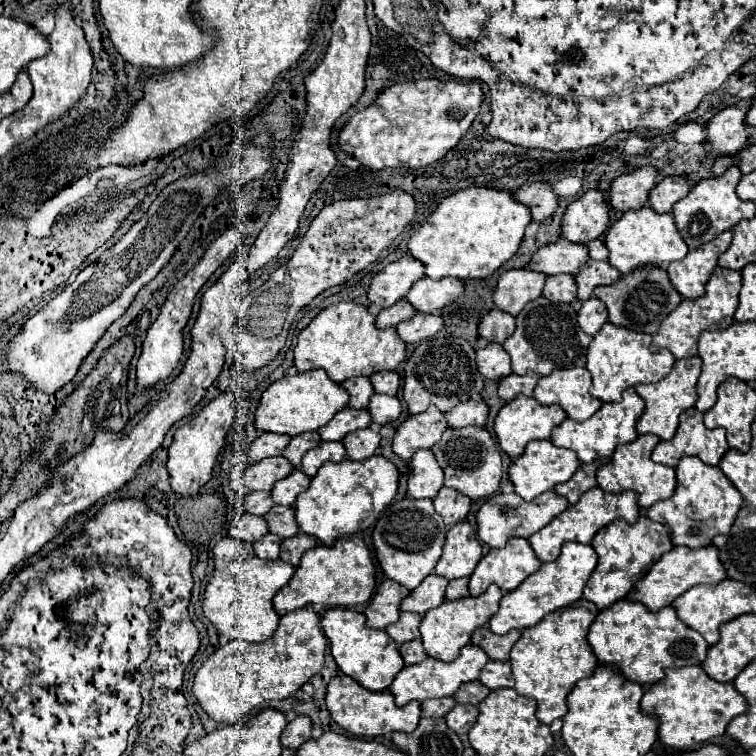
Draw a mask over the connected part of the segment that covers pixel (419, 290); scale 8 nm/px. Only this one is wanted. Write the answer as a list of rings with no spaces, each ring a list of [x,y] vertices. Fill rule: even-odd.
[[[423,277],[409,289],[405,299],[421,313],[435,313],[437,309],[455,303],[463,295],[463,291],[465,283],[455,277],[445,277],[439,281]]]

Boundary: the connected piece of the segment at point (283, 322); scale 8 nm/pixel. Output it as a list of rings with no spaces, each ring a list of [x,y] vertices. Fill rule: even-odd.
[[[393,191],[371,199],[343,199],[321,209],[309,225],[293,257],[281,265],[267,283],[236,304],[237,323],[233,327],[237,349],[243,353],[245,371],[257,371],[271,363],[287,341],[287,331],[299,309],[311,303],[321,291],[349,281],[355,273],[377,261],[383,249],[413,221],[415,201],[405,191]]]

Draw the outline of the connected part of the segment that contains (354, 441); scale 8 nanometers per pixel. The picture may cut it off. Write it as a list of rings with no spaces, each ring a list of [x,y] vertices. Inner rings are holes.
[[[359,429],[359,431],[351,431],[345,435],[345,439],[341,441],[347,449],[347,457],[353,461],[363,461],[371,455],[375,455],[377,447],[379,447],[381,435],[375,429]]]

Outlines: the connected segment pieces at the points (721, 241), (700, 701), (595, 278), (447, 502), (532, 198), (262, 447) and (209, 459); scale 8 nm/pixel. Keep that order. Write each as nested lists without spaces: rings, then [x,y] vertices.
[[[723,231],[711,243],[701,245],[695,251],[689,251],[685,259],[673,261],[667,269],[671,283],[685,299],[697,299],[705,291],[705,285],[717,267],[719,255],[731,245],[733,233]]]
[[[701,665],[667,671],[667,677],[649,685],[641,699],[645,713],[659,717],[659,739],[675,749],[695,749],[711,737],[723,735],[733,717],[747,711],[747,699],[733,683],[717,683]]]
[[[587,261],[581,269],[579,269],[579,273],[575,275],[575,279],[577,279],[577,297],[581,299],[581,301],[585,301],[591,293],[593,293],[593,289],[597,287],[597,285],[611,285],[611,283],[615,283],[617,279],[621,277],[621,273],[609,263],[609,261]]]
[[[443,487],[439,491],[439,495],[433,499],[433,505],[435,505],[435,511],[443,517],[445,525],[451,527],[457,521],[467,517],[467,513],[471,509],[471,499],[463,497],[463,493],[455,493],[453,489]]]
[[[547,181],[521,185],[517,191],[513,191],[513,195],[517,201],[531,207],[533,221],[545,221],[559,205],[559,195],[555,195],[551,183]]]
[[[261,433],[255,443],[251,445],[247,457],[249,461],[257,463],[265,457],[275,457],[275,455],[281,455],[285,451],[285,447],[289,445],[289,439],[291,437],[283,437],[283,435],[277,435],[277,433]]]
[[[230,391],[221,392],[207,407],[201,409],[201,413],[177,429],[175,439],[169,447],[169,485],[177,497],[181,495],[197,495],[207,481],[213,477],[213,469],[219,461],[219,453],[225,445],[225,435],[231,431],[231,425],[235,421],[237,407],[235,396]]]

